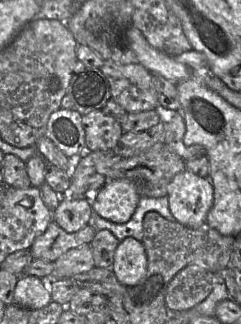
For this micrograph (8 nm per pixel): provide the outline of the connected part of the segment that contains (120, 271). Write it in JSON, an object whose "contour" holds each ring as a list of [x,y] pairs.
{"contour":[[[127,237],[119,241],[111,270],[126,287],[136,285],[146,274],[147,257],[141,241]]]}

